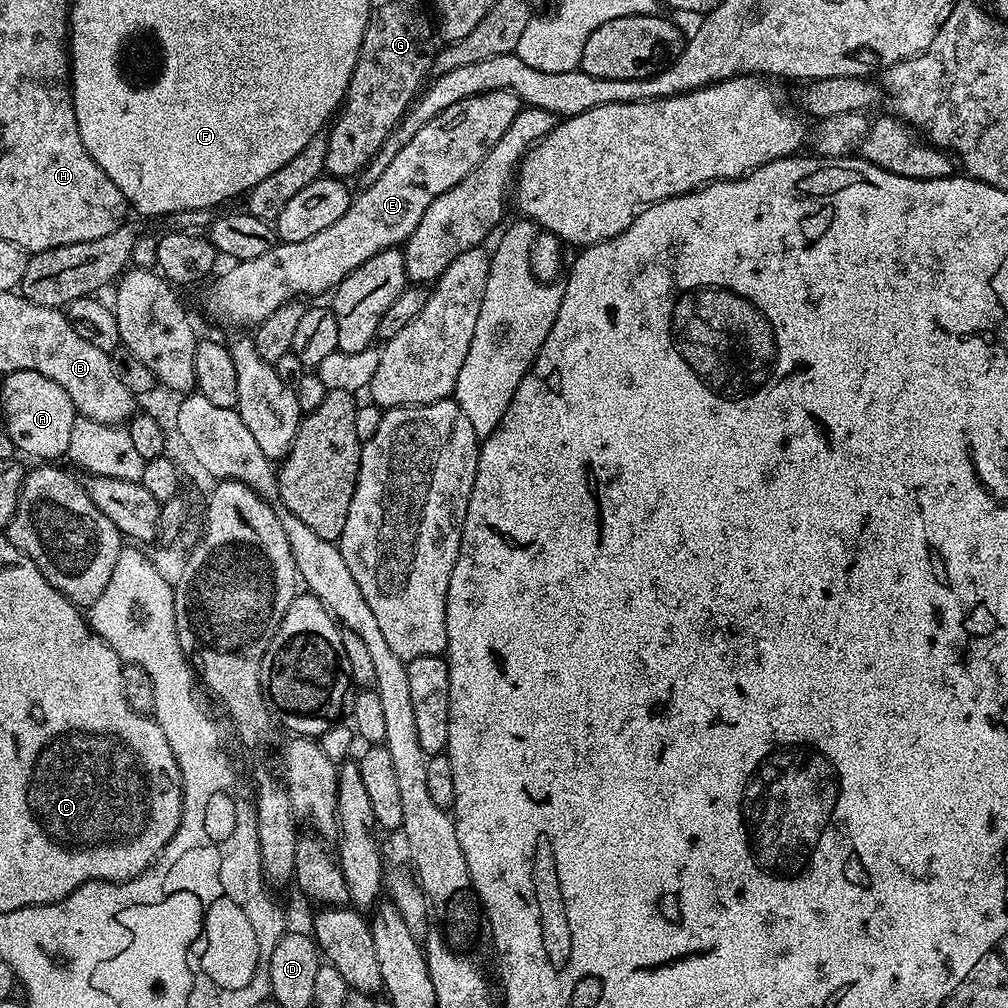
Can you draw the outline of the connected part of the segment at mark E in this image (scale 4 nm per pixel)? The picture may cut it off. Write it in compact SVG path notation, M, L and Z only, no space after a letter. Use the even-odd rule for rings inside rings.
M487 92L466 98L462 102L454 102L454 106L442 110L438 118L430 118L430 122L426 122L426 126L422 126L418 134L414 134L414 138L410 138L410 142L406 142L406 146L398 150L398 155L394 157L394 162L390 162L390 166L386 166L382 178L378 178L374 186L363 189L359 193L361 196L357 195L353 199L346 214L342 214L342 218L338 218L334 226L322 230L322 234L314 234L314 238L306 242L278 242L259 258L233 263L232 269L225 276L218 277L216 285L208 292L208 308L212 311L213 318L228 319L232 324L261 324L287 300L320 296L324 291L327 293L341 284L345 276L358 270L362 262L374 258L374 254L382 254L382 250L387 248L400 248L408 236L414 234L418 222L422 222L422 214L426 214L430 202L434 202L438 194L446 194L450 186L458 186L458 182L462 182L462 178L466 178L466 174L470 174L470 170L474 170L474 166L478 166L478 162L486 158L490 146L494 146L494 142L498 142L498 138L506 134L506 129L510 122L514 122L521 107L520 99L513 92Z

